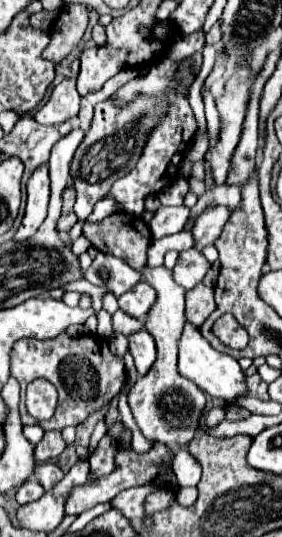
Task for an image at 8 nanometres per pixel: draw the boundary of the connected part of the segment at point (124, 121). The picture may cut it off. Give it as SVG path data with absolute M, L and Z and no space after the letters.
M140 98L140 102L132 102L132 106L124 108L112 106L112 102L106 100L94 108L92 126L76 148L70 164L72 186L76 190L74 212L80 222L86 220L86 216L92 214L92 206L110 192L112 182L128 174L128 170L132 170L138 162L140 148L144 148L144 138L156 124L156 118L160 118L160 102L148 102L148 98Z

